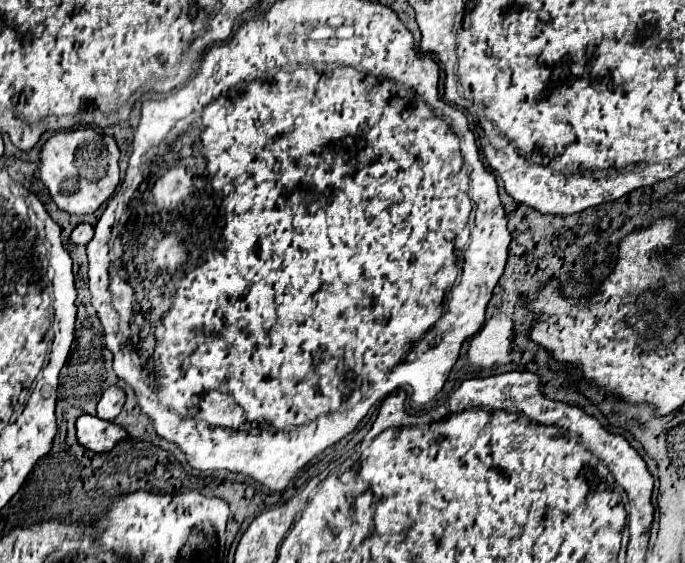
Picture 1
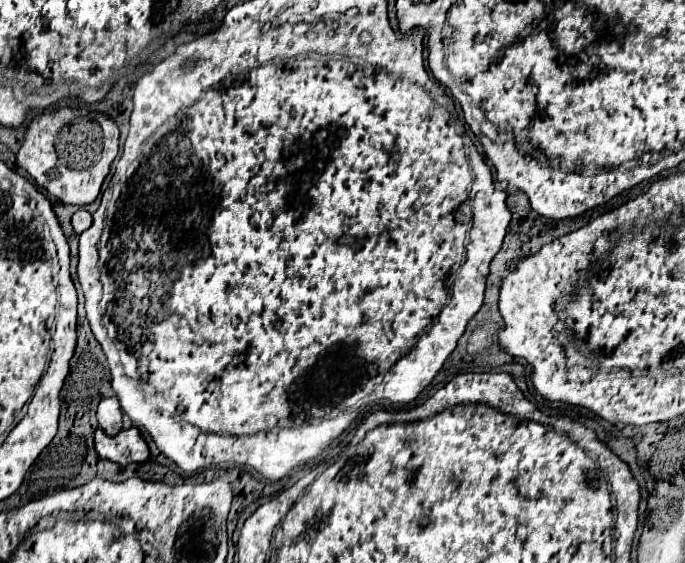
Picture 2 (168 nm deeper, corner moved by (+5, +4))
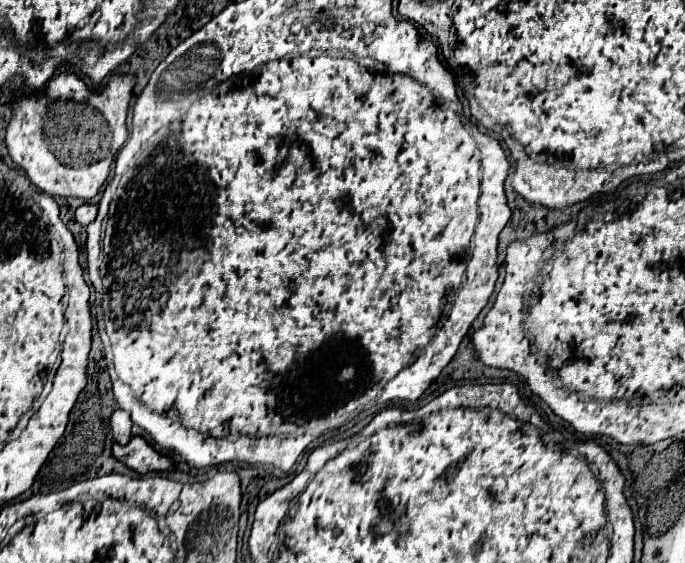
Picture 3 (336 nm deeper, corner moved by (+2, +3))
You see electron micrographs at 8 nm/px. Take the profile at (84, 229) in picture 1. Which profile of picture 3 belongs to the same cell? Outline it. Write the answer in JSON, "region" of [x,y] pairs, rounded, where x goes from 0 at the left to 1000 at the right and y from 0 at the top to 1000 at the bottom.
{"region":[[[120,362],[114,373],[111,373],[111,391],[114,398],[120,401],[128,401],[134,391],[140,391],[140,366],[137,362]]]}

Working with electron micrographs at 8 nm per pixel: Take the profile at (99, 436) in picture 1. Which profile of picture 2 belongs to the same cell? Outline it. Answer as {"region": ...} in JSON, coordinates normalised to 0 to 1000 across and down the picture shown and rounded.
{"region":[[[200,758],[180,762],[171,776],[153,773],[147,762],[139,766],[139,801],[147,815],[185,822],[209,822],[218,815],[218,798]]]}

